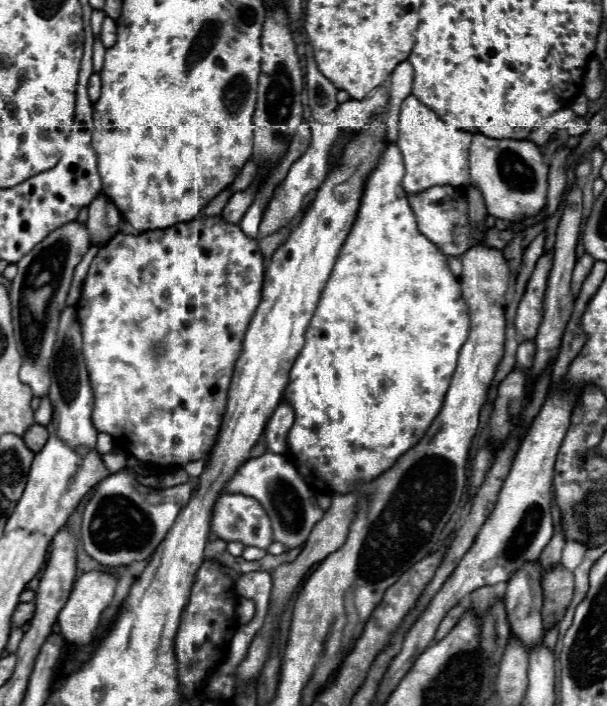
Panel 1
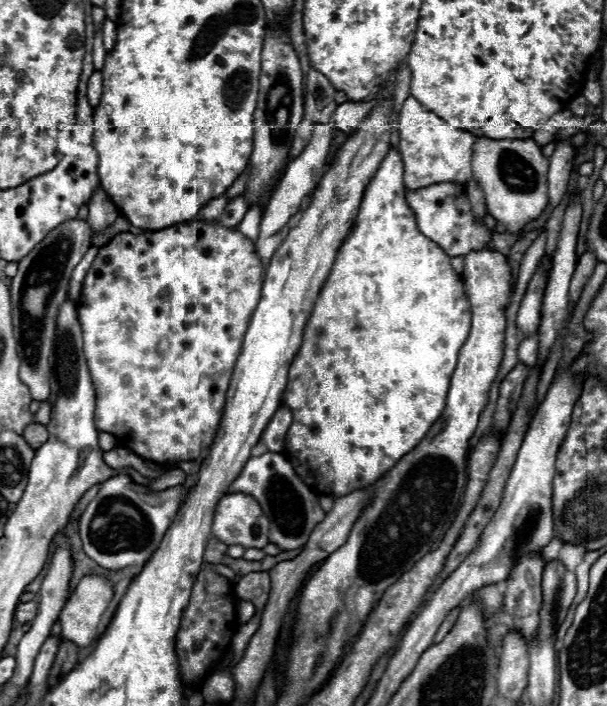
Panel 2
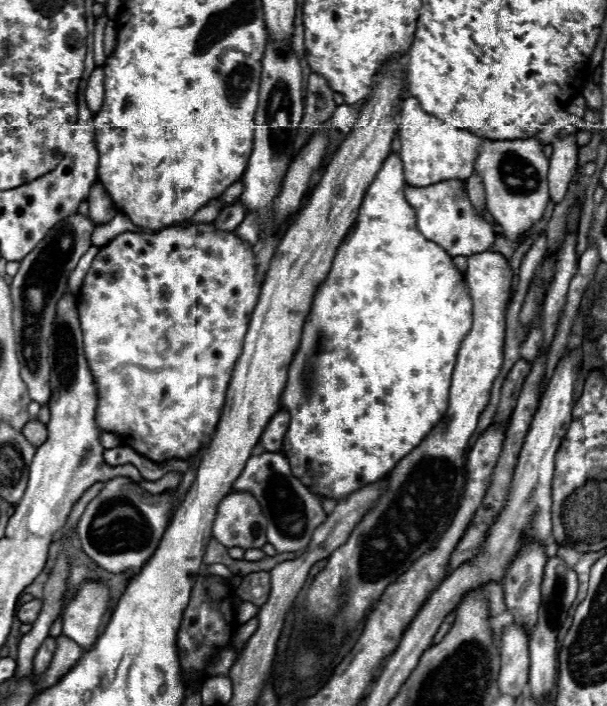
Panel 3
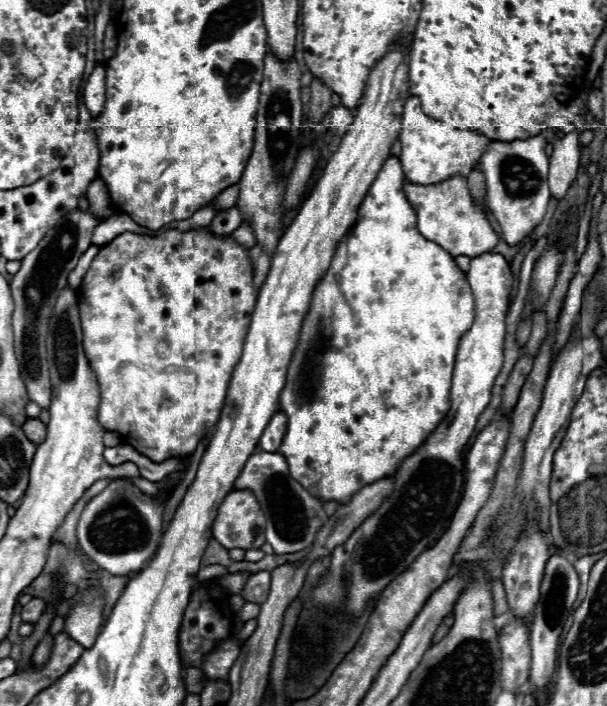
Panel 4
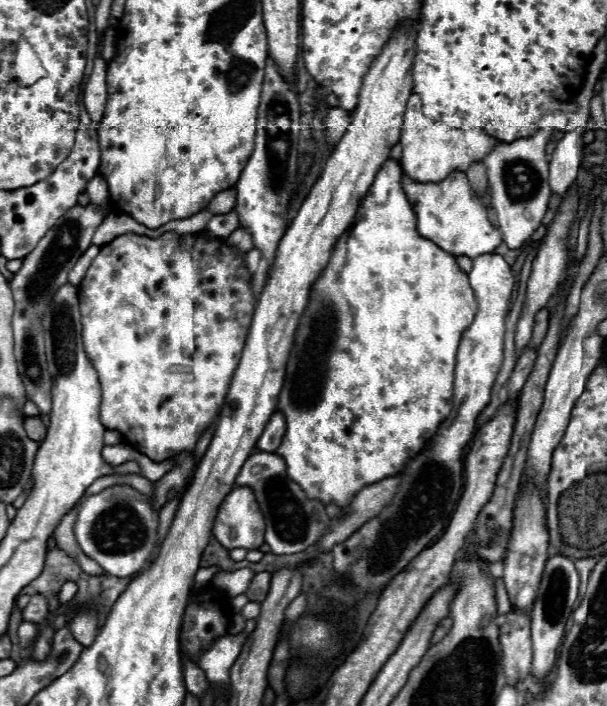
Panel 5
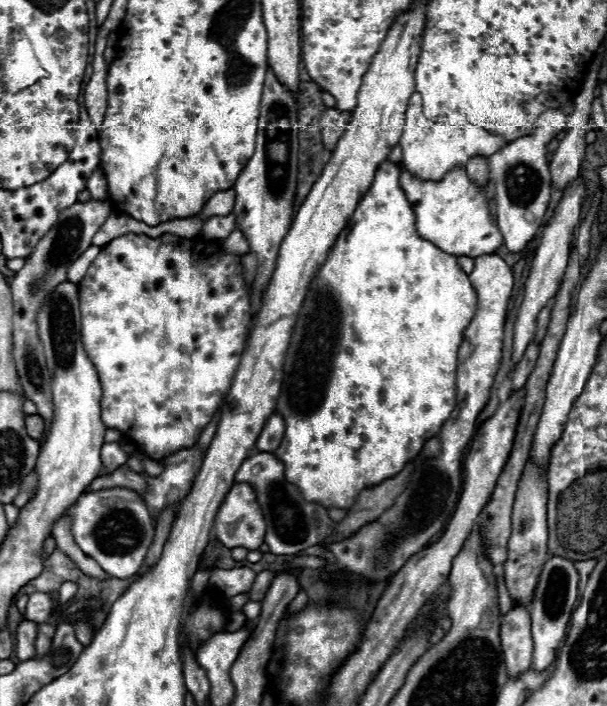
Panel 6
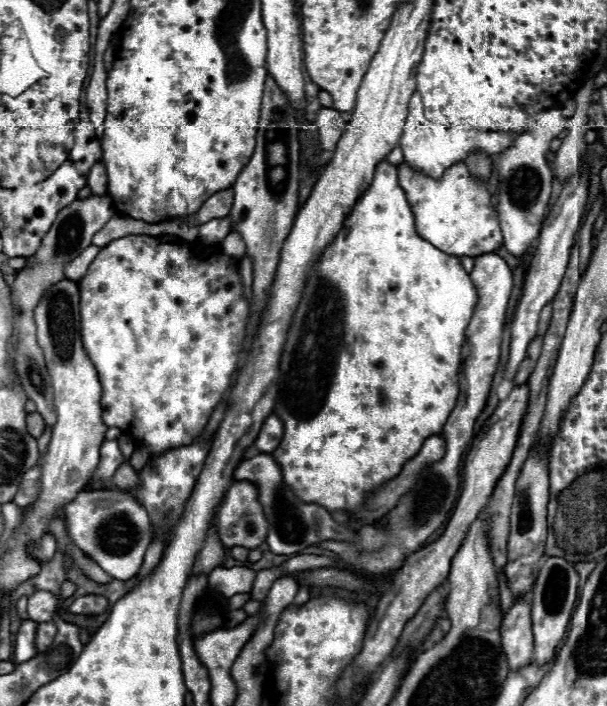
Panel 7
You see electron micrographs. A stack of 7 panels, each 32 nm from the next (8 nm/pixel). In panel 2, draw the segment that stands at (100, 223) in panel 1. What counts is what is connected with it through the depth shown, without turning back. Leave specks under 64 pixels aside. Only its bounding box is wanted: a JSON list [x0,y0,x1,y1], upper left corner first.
[88,188,120,234]

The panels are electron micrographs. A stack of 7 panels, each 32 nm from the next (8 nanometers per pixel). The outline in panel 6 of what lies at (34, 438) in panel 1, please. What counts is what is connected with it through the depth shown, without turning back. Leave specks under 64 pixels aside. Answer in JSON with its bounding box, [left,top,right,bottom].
[26,414,46,440]

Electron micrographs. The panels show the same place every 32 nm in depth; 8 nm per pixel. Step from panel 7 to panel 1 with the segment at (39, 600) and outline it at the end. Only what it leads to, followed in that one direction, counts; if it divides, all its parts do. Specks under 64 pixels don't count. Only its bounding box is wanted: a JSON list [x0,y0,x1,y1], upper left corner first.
[12,602,36,628]

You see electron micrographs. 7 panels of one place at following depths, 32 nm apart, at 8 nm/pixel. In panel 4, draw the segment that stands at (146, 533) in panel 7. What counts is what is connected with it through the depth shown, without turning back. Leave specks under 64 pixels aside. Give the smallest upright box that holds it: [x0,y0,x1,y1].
[76,478,166,576]

